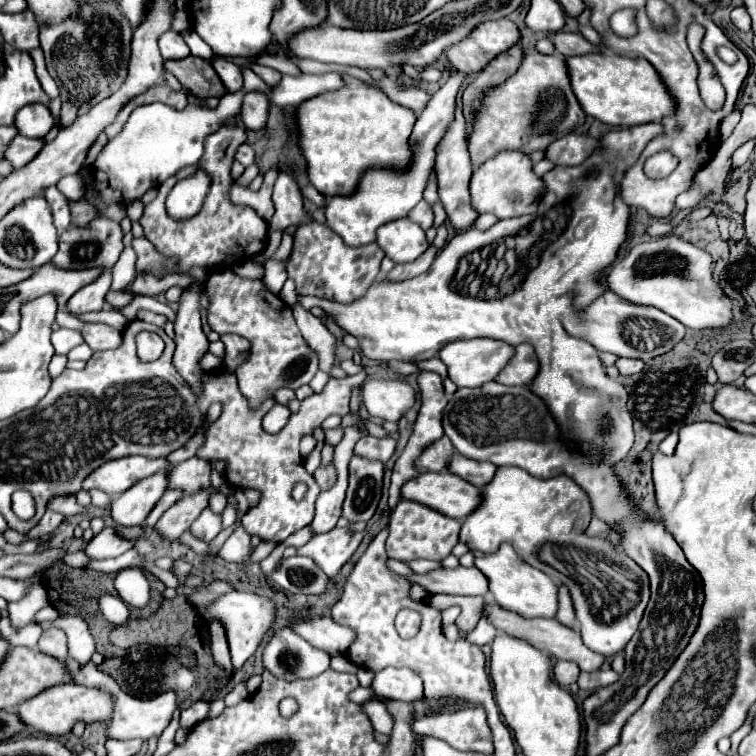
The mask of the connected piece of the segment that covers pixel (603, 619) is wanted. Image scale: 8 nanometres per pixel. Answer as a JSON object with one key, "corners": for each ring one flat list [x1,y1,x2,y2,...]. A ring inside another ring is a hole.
{"corners":[[504,466,498,468,494,480,482,488,482,498,482,506,462,522,460,542,464,542,470,550,480,550,486,554,496,552,502,542,512,544,522,560,546,572,550,578,562,582,570,590,576,618,580,622,582,640,588,648,604,656,614,656,624,650,624,646,638,630,644,608,648,604,650,580,646,572,638,564,634,564,634,560,630,560,630,556,626,556,618,544,610,544,610,540,602,536,586,536,586,528,592,518,592,506,586,492,568,476,542,480,530,476,522,468],[544,548,552,552,548,558,542,556]]}

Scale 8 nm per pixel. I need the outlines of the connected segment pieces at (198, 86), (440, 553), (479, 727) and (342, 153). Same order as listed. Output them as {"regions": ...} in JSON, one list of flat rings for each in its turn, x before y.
{"regions":[[[188,56,182,60,168,60,164,62,164,68,170,70,186,88,190,94,198,98,222,98,226,94,226,86,222,84,220,76,214,72,214,66,210,60]],[[404,500,390,514,390,536,386,542,386,550,390,558,400,562,410,562,418,558,440,562,446,556,450,556,452,548,458,544,458,532,460,532,460,520,448,518,420,502]],[[480,706,416,718,412,728,418,736,440,738,456,750,474,750,484,754,494,752,492,732,486,724,486,712]],[[352,76,346,78,346,86,344,86,344,88,334,90,334,92,324,92,322,96,316,96,314,100,306,100,306,102,298,108,298,126,300,126,300,146,302,146,304,156,306,156,306,162,308,162,308,178,310,178,310,184,312,184,320,194,324,194,324,196,328,196,328,198,330,198,330,196,338,196,338,194,350,196,350,194,356,192,358,182,360,182,362,174,364,174,368,168,392,168,392,170,400,170,400,172,406,170,406,168,412,164,412,148,410,148,408,138,410,138,410,132,412,132,414,122,416,122,416,114,414,114,412,110,408,110,408,108,404,108,404,106,392,102,382,90,378,90,378,88,374,88,374,86,368,86,368,84,364,84,364,82,360,82,358,78,352,78]]]}

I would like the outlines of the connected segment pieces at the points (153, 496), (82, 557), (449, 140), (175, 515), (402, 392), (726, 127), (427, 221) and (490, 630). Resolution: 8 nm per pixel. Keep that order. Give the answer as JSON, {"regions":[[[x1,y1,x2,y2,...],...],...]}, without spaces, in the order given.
{"regions":[[[158,472,150,478,140,480,130,490,112,500,110,514,120,526,140,526,146,516,154,508,154,504,162,498,166,490,166,474]],[[83,550,76,553,67,553,64,563,72,567,89,567,91,560,86,556]],[[458,104,456,108,456,118,450,124,448,132,438,144,438,154,436,154,436,178,438,178,438,194,440,202,448,214,448,222,456,230,468,230,474,226,478,212,470,204,470,192,468,192,468,182,472,176,472,164,468,156,468,144,466,144,466,126,464,126,464,116,462,116,462,106]],[[208,488,194,496,186,496,184,500,178,500,174,506,170,506,156,522,158,534,166,540,178,540,190,528,190,524,200,516,200,512,208,506,212,490,214,488]],[[368,378,362,386,362,404,372,418,400,420,414,404,414,388,404,380]],[[734,110,732,114,728,114,728,116,722,120,722,124,720,124,720,140,726,140,726,138,732,134,734,126,738,124,738,120,740,120,740,110]],[[420,200,416,204,416,208,410,212,408,218,414,220,416,224,420,224,424,230,428,230,432,226,432,222,434,222,434,212,432,212,432,208,424,200]],[[484,616,484,618,480,618,478,626,474,628,474,632,468,634,466,640,468,640,468,642,474,642,476,646,482,646,482,644,490,644,494,636,496,636,496,628,494,628,492,622,486,620,486,616]]]}

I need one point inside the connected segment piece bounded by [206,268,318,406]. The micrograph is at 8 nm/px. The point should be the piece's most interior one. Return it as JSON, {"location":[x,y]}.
{"location":[279,356]}

